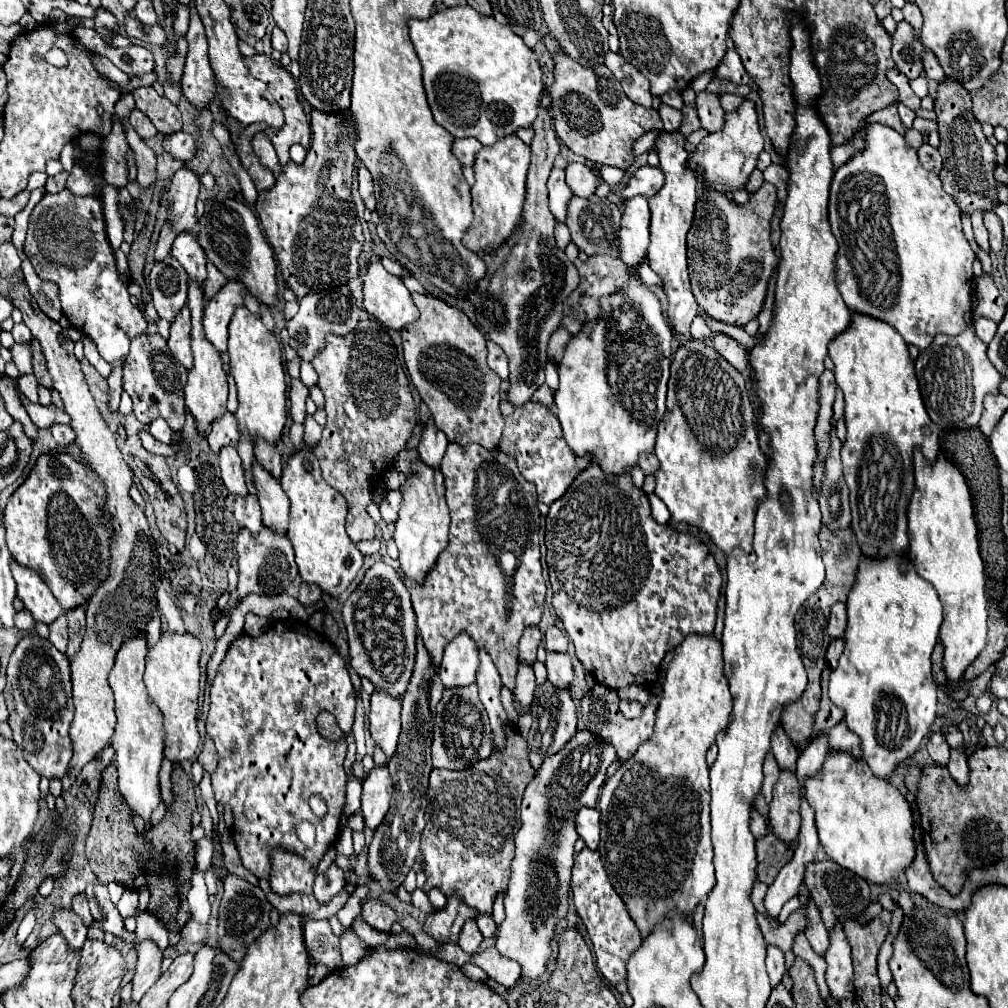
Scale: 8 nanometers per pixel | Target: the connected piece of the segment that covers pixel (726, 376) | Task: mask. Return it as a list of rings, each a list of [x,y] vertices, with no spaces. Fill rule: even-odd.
[[[692,339],[692,343],[688,345],[680,345],[674,353],[674,359],[672,359],[672,367],[670,367],[670,381],[668,381],[668,395],[666,395],[666,413],[664,413],[664,419],[658,423],[658,439],[656,439],[656,447],[654,447],[654,453],[660,461],[660,469],[654,473],[656,477],[656,495],[666,503],[666,507],[670,509],[670,515],[672,515],[672,521],[674,523],[688,523],[688,525],[696,525],[700,527],[702,531],[706,531],[710,535],[710,539],[728,555],[734,547],[742,547],[750,559],[754,555],[752,551],[752,539],[754,539],[754,515],[756,515],[756,507],[758,503],[764,499],[766,495],[766,487],[764,487],[764,475],[766,475],[766,457],[758,445],[758,433],[756,433],[756,413],[754,413],[754,407],[752,407],[752,401],[750,401],[750,395],[748,395],[748,389],[746,389],[746,377],[736,371],[720,353],[714,351],[714,347],[704,341],[704,339]]]

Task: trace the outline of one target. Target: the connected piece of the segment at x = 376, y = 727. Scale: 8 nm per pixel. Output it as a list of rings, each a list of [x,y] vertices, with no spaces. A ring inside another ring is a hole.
[[[374,691],[372,695],[372,707],[370,707],[370,735],[374,743],[386,753],[386,757],[392,757],[398,745],[400,735],[400,699],[394,699],[390,695],[384,695],[382,691]]]

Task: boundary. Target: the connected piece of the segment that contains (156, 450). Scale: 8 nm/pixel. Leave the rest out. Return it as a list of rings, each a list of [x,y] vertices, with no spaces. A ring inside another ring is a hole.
[[[142,429],[142,431],[140,431],[140,441],[142,441],[144,449],[146,449],[148,453],[152,453],[152,455],[168,457],[168,455],[172,455],[172,453],[176,451],[176,447],[174,447],[174,445],[164,445],[164,443],[156,441],[156,439],[146,431],[146,429]]]

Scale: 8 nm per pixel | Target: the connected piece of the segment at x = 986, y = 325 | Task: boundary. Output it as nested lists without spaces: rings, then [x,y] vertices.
[[[980,317],[980,319],[976,321],[976,333],[978,333],[978,337],[980,337],[984,343],[990,343],[992,337],[994,337],[994,333],[996,333],[996,323],[990,321],[990,319]]]

